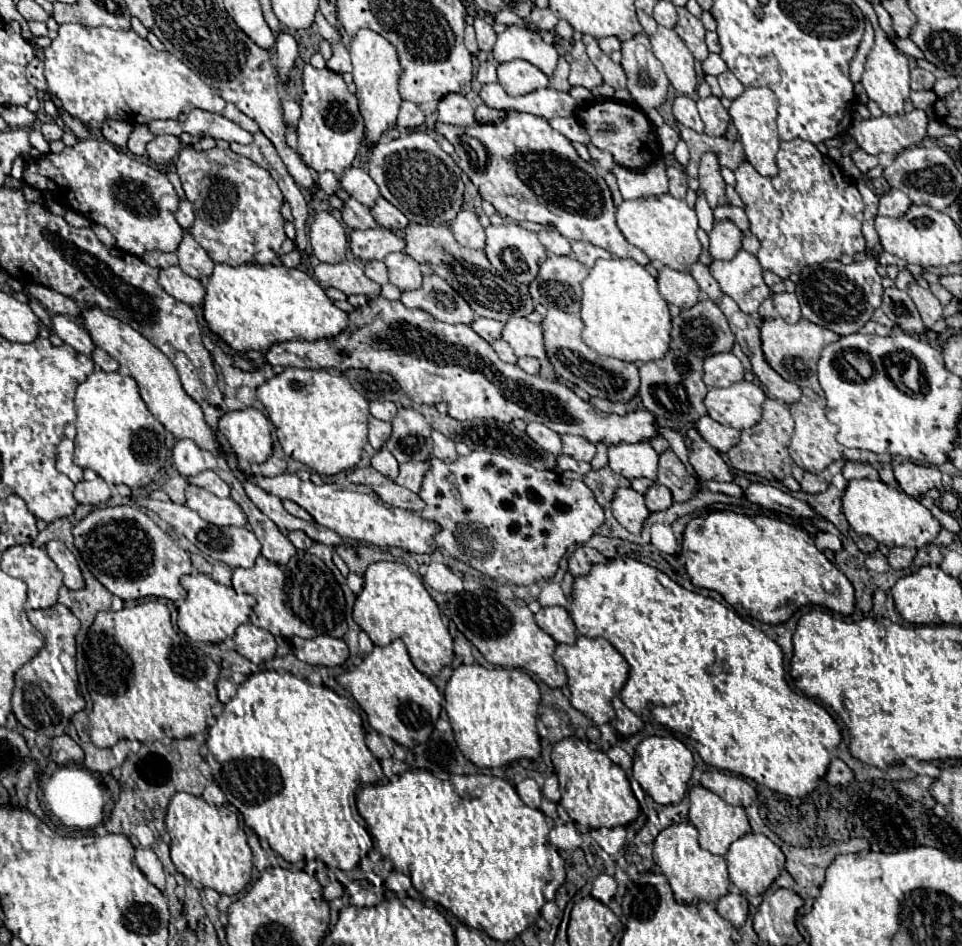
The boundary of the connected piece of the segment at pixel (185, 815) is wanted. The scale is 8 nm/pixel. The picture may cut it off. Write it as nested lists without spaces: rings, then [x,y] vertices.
[[[175,793],[167,807],[165,827],[171,835],[171,859],[197,887],[211,887],[223,895],[237,895],[251,881],[253,853],[245,833],[239,827],[237,815],[229,807],[211,807],[203,797]]]

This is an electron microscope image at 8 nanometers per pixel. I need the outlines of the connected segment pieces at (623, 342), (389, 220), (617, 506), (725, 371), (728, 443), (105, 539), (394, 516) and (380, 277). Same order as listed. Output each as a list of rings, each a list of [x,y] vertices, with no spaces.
[[[599,259],[583,281],[583,341],[599,355],[621,361],[657,361],[671,345],[671,315],[657,291],[657,281],[633,259]]]
[[[383,197],[377,199],[377,205],[371,209],[371,215],[381,227],[387,227],[387,229],[399,229],[409,225],[409,219]]]
[[[619,489],[611,503],[611,511],[615,519],[633,535],[639,535],[645,519],[649,517],[649,509],[645,507],[645,497],[633,489]]]
[[[719,353],[705,359],[705,385],[711,387],[729,387],[737,381],[743,381],[743,365],[733,353]]]
[[[705,415],[697,421],[697,431],[719,453],[727,453],[731,447],[735,447],[739,443],[739,431],[737,429],[725,427],[725,425],[713,421],[709,415]]]
[[[129,505],[101,507],[73,527],[73,537],[91,573],[125,603],[143,597],[163,597],[169,601],[185,597],[179,579],[193,571],[189,553],[163,533],[141,509]]]
[[[249,473],[249,479],[263,487],[267,493],[277,495],[279,499],[291,499],[301,505],[319,525],[343,535],[343,539],[351,539],[355,543],[363,541],[367,545],[385,545],[397,547],[409,553],[433,553],[437,549],[435,535],[441,531],[439,523],[425,521],[421,515],[409,509],[399,509],[387,505],[379,499],[375,491],[367,485],[337,485],[337,483],[323,483],[313,485],[311,481],[301,481],[297,475],[281,473],[277,477],[257,477]]]
[[[369,261],[369,263],[365,265],[365,275],[367,275],[371,281],[379,283],[379,285],[385,285],[385,283],[387,283],[387,267],[385,267],[383,261]]]

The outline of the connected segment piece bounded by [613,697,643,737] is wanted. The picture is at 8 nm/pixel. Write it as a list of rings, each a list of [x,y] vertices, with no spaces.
[[[619,697],[613,699],[613,707],[615,707],[615,713],[617,713],[617,719],[615,719],[613,725],[615,725],[615,729],[617,729],[621,735],[625,735],[625,737],[635,735],[635,733],[643,727],[641,717],[637,717],[629,707],[625,707]]]

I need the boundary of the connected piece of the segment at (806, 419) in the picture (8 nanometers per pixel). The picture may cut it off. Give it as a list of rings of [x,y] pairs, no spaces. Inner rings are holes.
[[[803,389],[803,397],[793,403],[791,407],[791,415],[795,419],[795,431],[791,437],[791,445],[789,445],[789,455],[793,457],[793,461],[807,471],[813,473],[821,473],[827,465],[831,465],[837,459],[849,459],[849,461],[859,461],[859,463],[891,463],[891,455],[875,455],[871,451],[861,451],[861,449],[847,449],[841,443],[837,443],[835,439],[835,425],[825,417],[825,397],[817,395],[813,389]]]

